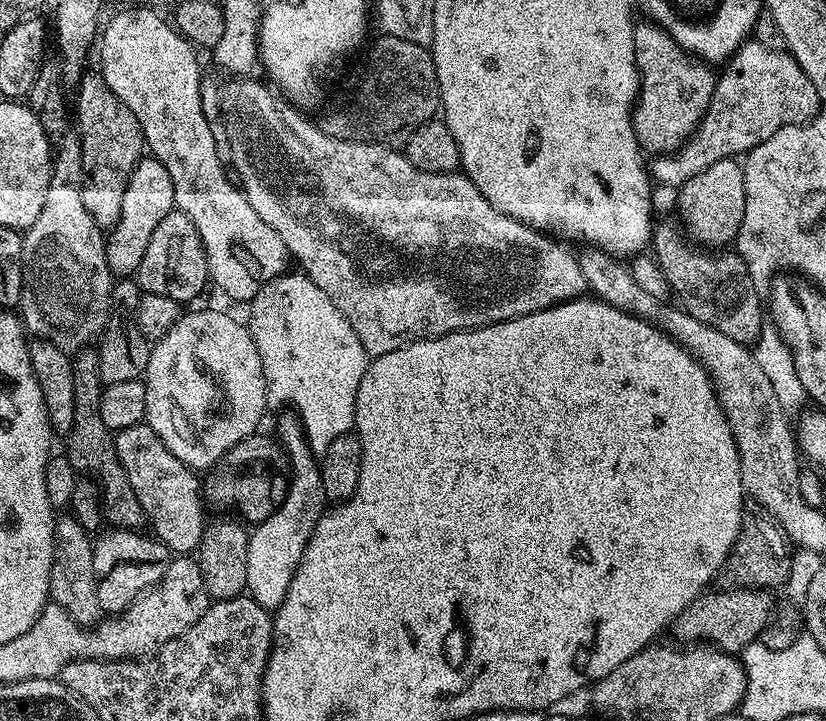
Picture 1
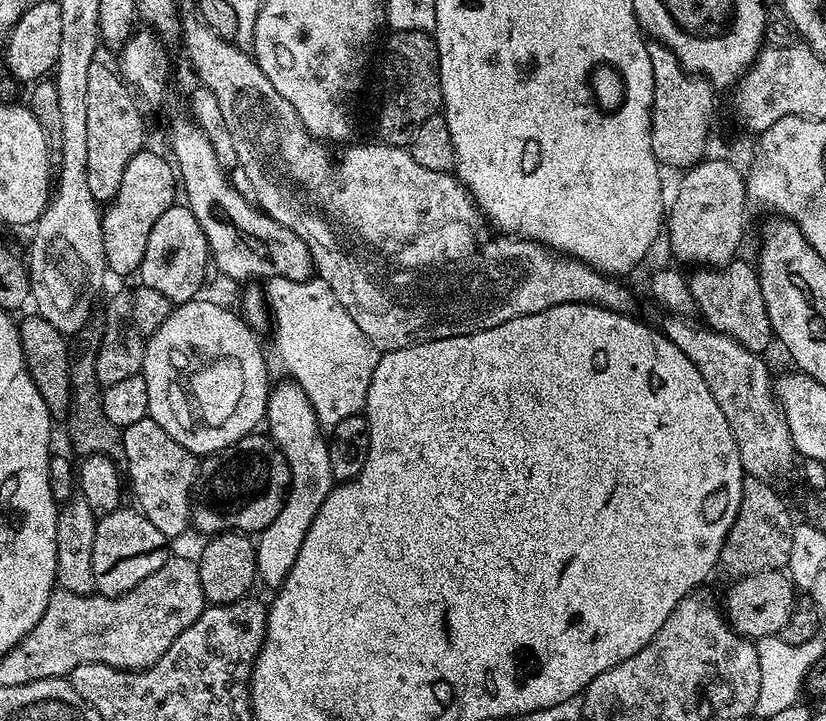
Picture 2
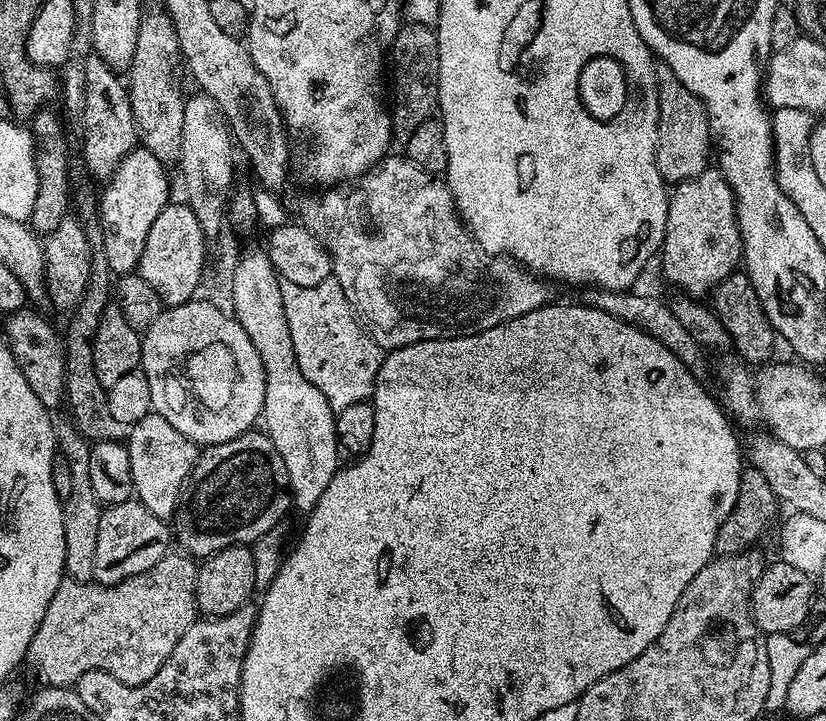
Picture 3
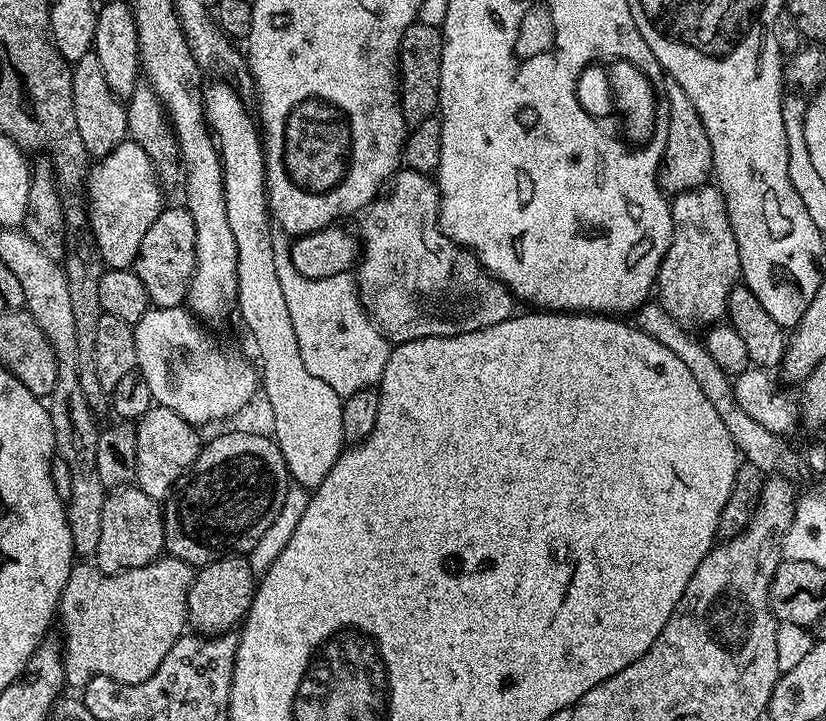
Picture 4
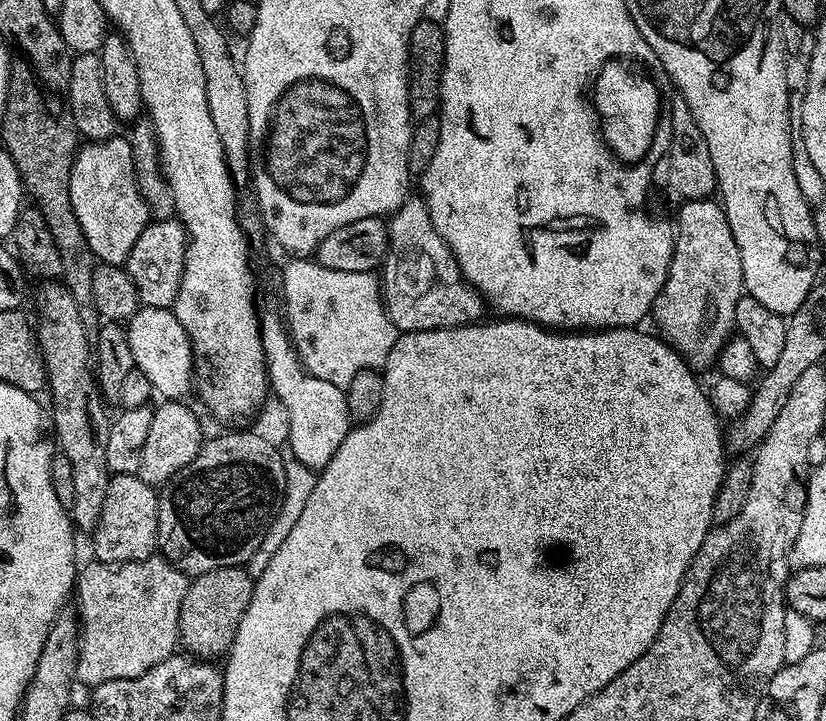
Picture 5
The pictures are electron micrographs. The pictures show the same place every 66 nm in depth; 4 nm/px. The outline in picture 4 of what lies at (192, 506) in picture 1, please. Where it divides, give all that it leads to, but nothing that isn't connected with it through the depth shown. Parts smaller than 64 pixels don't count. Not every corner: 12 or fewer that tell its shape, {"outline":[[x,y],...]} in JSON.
{"outline":[[156,404],[135,421],[135,487],[163,502],[198,458],[199,431]]}

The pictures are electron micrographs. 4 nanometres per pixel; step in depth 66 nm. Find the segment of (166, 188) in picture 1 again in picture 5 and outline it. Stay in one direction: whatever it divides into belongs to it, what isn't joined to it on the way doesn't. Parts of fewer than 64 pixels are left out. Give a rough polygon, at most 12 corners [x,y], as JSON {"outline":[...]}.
{"outline":[[127,135],[76,152],[70,206],[102,264],[127,265],[148,207]]}

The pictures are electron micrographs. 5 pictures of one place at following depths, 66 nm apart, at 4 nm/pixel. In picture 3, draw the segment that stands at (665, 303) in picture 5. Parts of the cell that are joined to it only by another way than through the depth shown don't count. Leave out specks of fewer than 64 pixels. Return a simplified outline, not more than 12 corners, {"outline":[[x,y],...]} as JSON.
{"outline":[[719,170],[671,189],[665,278],[707,297],[741,267]]}

